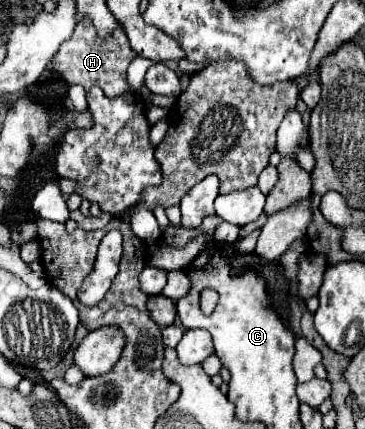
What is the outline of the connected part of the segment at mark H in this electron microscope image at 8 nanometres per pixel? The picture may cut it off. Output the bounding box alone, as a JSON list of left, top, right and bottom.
[50,19,136,97]

